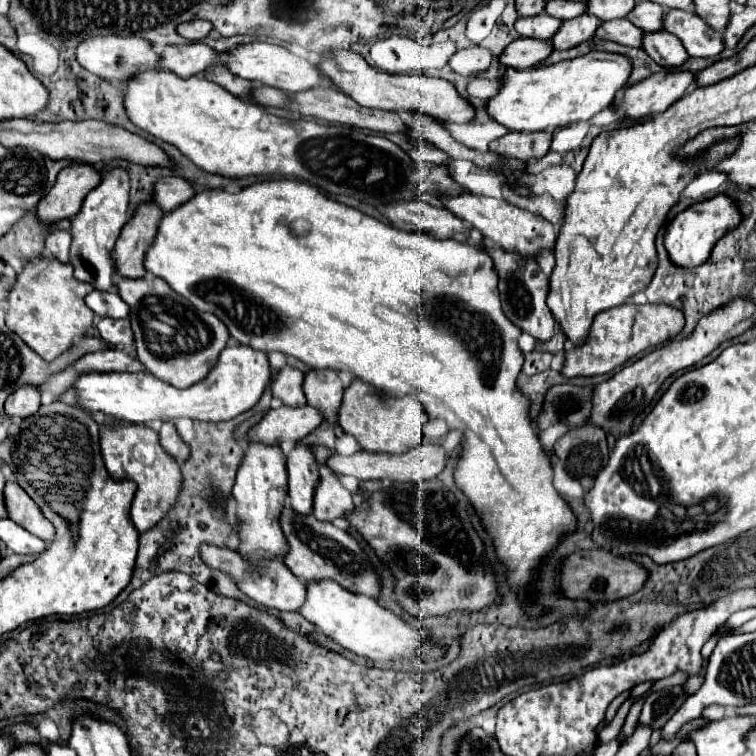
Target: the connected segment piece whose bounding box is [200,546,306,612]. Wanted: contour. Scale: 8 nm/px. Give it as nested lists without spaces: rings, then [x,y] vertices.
[[[202,546],[202,560],[210,566],[210,568],[218,568],[224,570],[226,574],[230,574],[234,578],[234,582],[238,584],[238,588],[250,596],[254,602],[266,606],[266,608],[274,608],[278,612],[298,612],[300,604],[304,604],[306,598],[306,584],[296,578],[292,574],[292,570],[288,570],[288,566],[284,566],[284,562],[266,562],[262,564],[264,568],[260,568],[260,574],[252,572],[252,566],[248,562],[244,562],[244,558],[240,558],[238,552],[234,550],[224,550],[224,548],[216,548],[216,546]]]

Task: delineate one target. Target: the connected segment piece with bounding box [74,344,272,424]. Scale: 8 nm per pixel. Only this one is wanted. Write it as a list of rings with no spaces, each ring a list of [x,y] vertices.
[[[232,346],[226,348],[218,364],[208,372],[208,376],[190,386],[190,388],[174,388],[172,384],[152,376],[152,374],[130,374],[130,372],[90,372],[82,374],[74,384],[78,392],[78,400],[82,406],[90,410],[100,410],[106,414],[114,414],[132,424],[142,424],[148,420],[174,420],[180,416],[204,422],[220,422],[232,420],[234,416],[250,410],[262,398],[266,386],[272,380],[270,362],[266,352],[252,350],[248,346]]]

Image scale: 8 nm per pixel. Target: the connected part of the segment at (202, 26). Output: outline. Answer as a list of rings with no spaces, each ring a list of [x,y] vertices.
[[[192,20],[192,22],[184,22],[178,26],[178,34],[190,42],[204,40],[210,30],[212,30],[212,24],[206,20]]]

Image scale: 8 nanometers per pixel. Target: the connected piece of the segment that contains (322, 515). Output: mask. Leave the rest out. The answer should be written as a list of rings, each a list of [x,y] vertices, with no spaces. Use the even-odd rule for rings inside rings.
[[[326,474],[320,478],[320,484],[316,486],[316,498],[314,498],[314,516],[320,522],[332,522],[336,518],[344,518],[352,514],[354,504],[350,492],[340,484],[340,480],[334,474]]]

